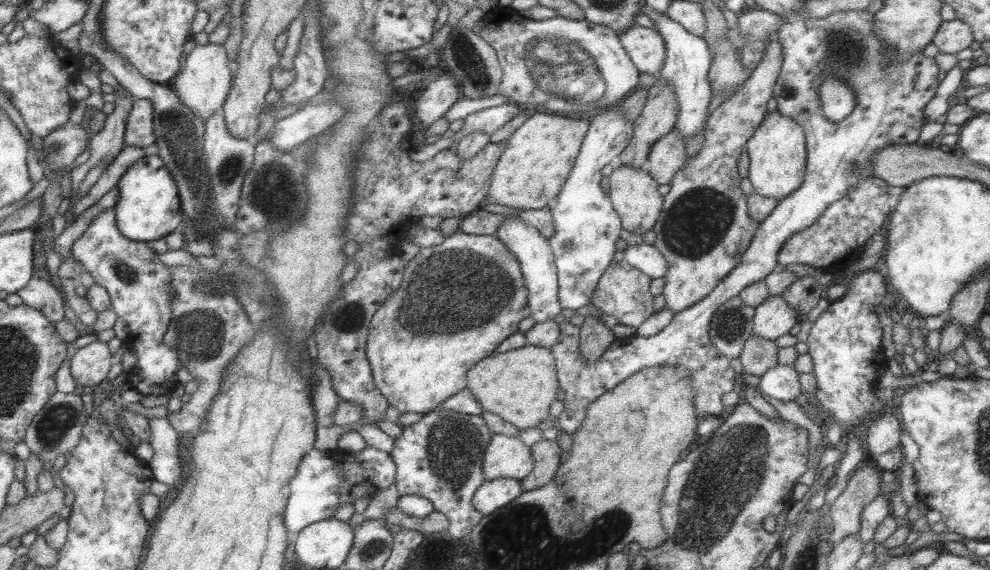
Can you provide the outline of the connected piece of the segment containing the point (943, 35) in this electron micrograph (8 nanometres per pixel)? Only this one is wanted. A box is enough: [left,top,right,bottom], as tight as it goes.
[931,18,973,55]

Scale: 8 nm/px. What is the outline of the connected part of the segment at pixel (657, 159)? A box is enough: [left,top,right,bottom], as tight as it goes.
[641,127,685,185]

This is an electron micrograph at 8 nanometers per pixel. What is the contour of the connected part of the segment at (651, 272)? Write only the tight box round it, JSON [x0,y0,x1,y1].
[623,242,668,279]

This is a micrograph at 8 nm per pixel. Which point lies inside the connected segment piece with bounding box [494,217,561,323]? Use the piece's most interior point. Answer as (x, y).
(535, 258)

